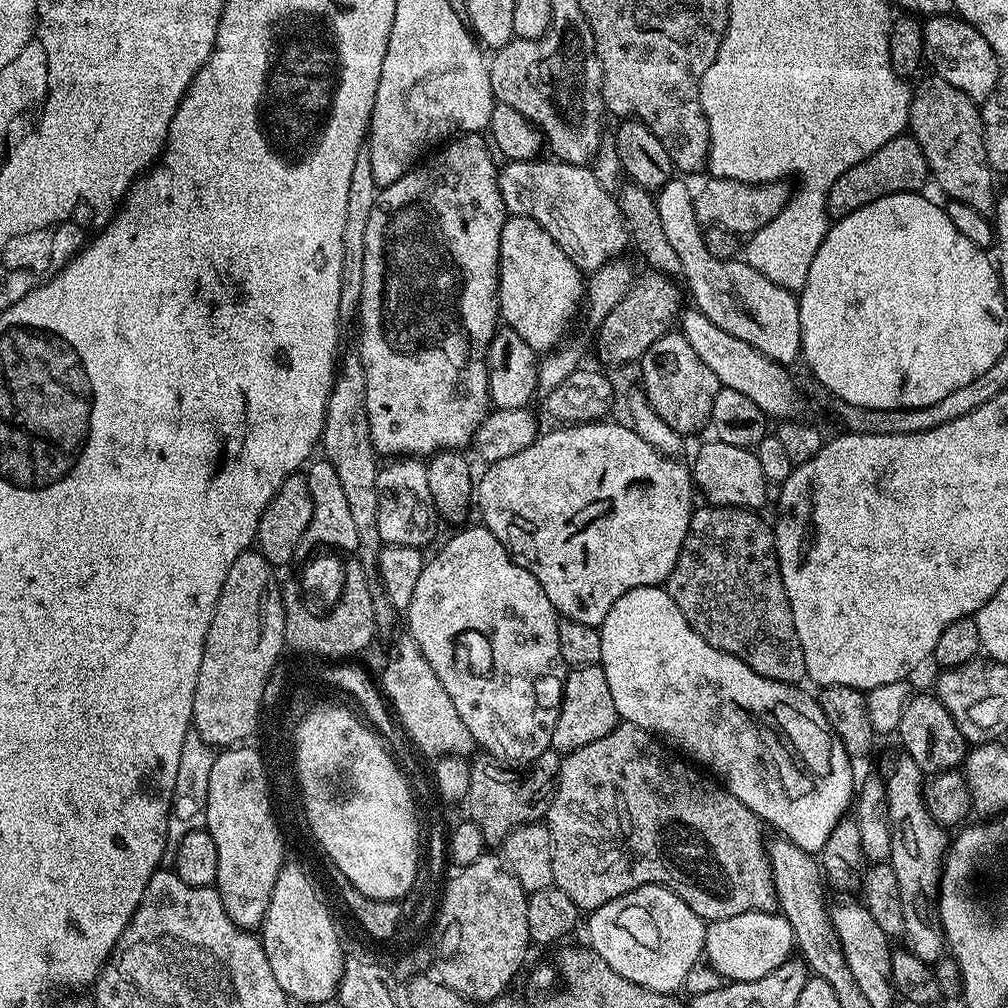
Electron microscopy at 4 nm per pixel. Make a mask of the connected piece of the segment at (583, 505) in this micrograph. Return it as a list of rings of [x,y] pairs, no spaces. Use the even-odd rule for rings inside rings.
[[[593,422],[591,424],[577,424],[575,426],[556,426],[553,432],[545,431],[537,436],[536,441],[526,450],[518,450],[518,454],[510,454],[510,458],[502,458],[497,464],[489,464],[483,470],[484,477],[479,477],[474,488],[474,500],[480,504],[480,516],[483,527],[488,528],[498,542],[512,553],[520,565],[546,590],[546,598],[556,607],[557,613],[563,619],[582,622],[599,626],[610,614],[610,606],[635,588],[655,588],[663,585],[668,579],[668,575],[674,570],[678,562],[678,554],[682,550],[682,542],[686,542],[686,534],[690,526],[690,518],[694,511],[692,504],[692,492],[694,496],[694,481],[687,463],[683,464],[683,459],[674,456],[663,456],[650,442],[638,438],[638,434],[627,423],[608,424],[609,422]]]

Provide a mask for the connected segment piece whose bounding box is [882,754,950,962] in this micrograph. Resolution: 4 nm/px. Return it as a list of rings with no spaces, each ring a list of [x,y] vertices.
[[[907,754],[900,757],[888,768],[888,777],[883,777],[884,802],[888,806],[888,819],[892,825],[892,855],[890,863],[894,874],[898,874],[898,890],[902,890],[902,914],[906,917],[903,939],[908,940],[907,951],[919,960],[935,962],[940,955],[945,955],[946,945],[944,934],[938,923],[937,913],[934,911],[934,896],[928,892],[935,893],[942,879],[942,865],[946,859],[946,853],[950,847],[950,836],[943,827],[936,823],[936,819],[928,813],[926,803],[926,776],[922,769],[916,765],[914,758]]]

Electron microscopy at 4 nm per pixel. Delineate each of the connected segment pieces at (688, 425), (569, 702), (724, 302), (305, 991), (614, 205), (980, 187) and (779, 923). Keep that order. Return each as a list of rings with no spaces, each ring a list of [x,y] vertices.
[[[669,330],[664,333],[662,338],[658,338],[658,342],[654,342],[654,346],[650,346],[650,350],[646,350],[646,354],[640,357],[638,367],[640,367],[640,380],[644,383],[644,392],[648,395],[645,396],[646,402],[659,414],[662,422],[666,422],[666,426],[670,426],[681,434],[700,432],[703,428],[709,427],[714,406],[714,394],[718,394],[721,384],[718,382],[714,370],[710,370],[710,366],[706,366],[706,362],[702,362],[702,358],[698,358],[698,354],[694,354],[690,342],[686,342],[686,338],[681,336],[679,331]]]
[[[599,664],[571,669],[564,679],[564,700],[554,726],[552,748],[561,754],[570,753],[590,742],[598,742],[598,738],[606,738],[606,734],[616,729],[617,723],[614,698],[610,694],[610,682],[606,682],[604,669]]]
[[[673,178],[667,180],[664,185],[655,193],[654,203],[658,219],[662,221],[662,231],[666,233],[666,238],[670,246],[674,246],[678,258],[682,262],[683,279],[688,279],[688,288],[692,291],[691,303],[699,308],[718,330],[726,330],[734,338],[742,338],[742,342],[750,342],[766,358],[785,366],[792,366],[795,360],[799,361],[802,356],[802,345],[800,343],[800,301],[797,293],[788,288],[778,286],[766,278],[754,266],[745,263],[743,259],[733,258],[731,260],[719,260],[706,250],[704,233],[702,226],[696,217],[696,201],[693,189],[688,189],[688,184],[684,178]]]
[[[285,863],[280,871],[279,880],[270,898],[268,913],[262,925],[262,943],[266,950],[266,958],[270,962],[270,970],[274,970],[274,978],[278,978],[278,986],[293,1001],[301,1000],[308,1006],[318,1002],[337,999],[340,991],[340,980],[346,967],[346,951],[340,945],[340,936],[336,933],[336,924],[328,913],[328,908],[322,896],[308,888],[308,880],[300,876],[303,867],[299,863]]]
[[[555,158],[544,159],[509,160],[499,169],[500,193],[505,213],[536,220],[538,226],[542,226],[550,234],[550,238],[554,238],[557,246],[576,263],[581,273],[594,273],[608,261],[617,259],[623,253],[620,251],[630,244],[630,233],[624,222],[624,215],[620,213],[617,197],[602,188],[602,182],[598,182],[591,167],[565,164]]]
[[[928,74],[920,85],[915,85],[912,93],[908,128],[918,146],[922,146],[931,179],[934,184],[936,180],[945,197],[966,202],[966,206],[974,206],[974,210],[983,216],[991,217],[994,212],[994,169],[986,154],[984,122],[977,101],[966,98],[958,86],[950,86],[950,82],[941,76]]]
[[[779,911],[734,914],[734,918],[713,920],[704,934],[704,956],[725,981],[766,978],[770,970],[778,970],[794,952],[792,927]]]

